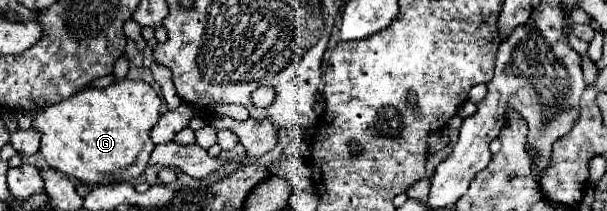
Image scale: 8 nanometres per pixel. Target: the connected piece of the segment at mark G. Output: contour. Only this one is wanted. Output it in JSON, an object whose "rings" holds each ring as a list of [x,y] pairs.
{"rings":[[[123,79],[105,89],[91,87],[91,89],[79,91],[61,103],[33,111],[31,127],[41,133],[39,153],[43,155],[49,167],[69,177],[77,177],[87,185],[131,181],[143,173],[143,169],[147,167],[149,155],[155,147],[149,139],[149,131],[159,119],[159,107],[161,107],[161,99],[149,83],[139,79]]]}

